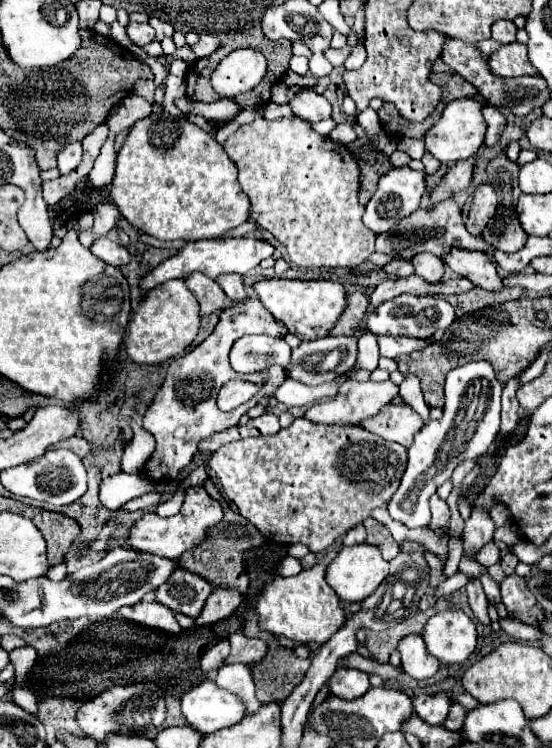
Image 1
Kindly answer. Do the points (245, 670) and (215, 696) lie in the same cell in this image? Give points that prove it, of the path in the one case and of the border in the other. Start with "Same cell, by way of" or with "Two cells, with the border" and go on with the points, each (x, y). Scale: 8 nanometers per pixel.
Two cells, with the border (214, 679), (219, 687), (226, 689), (226, 692), (234, 693), (237, 695), (238, 700), (245, 701), (245, 705), (248, 706), (248, 714)

